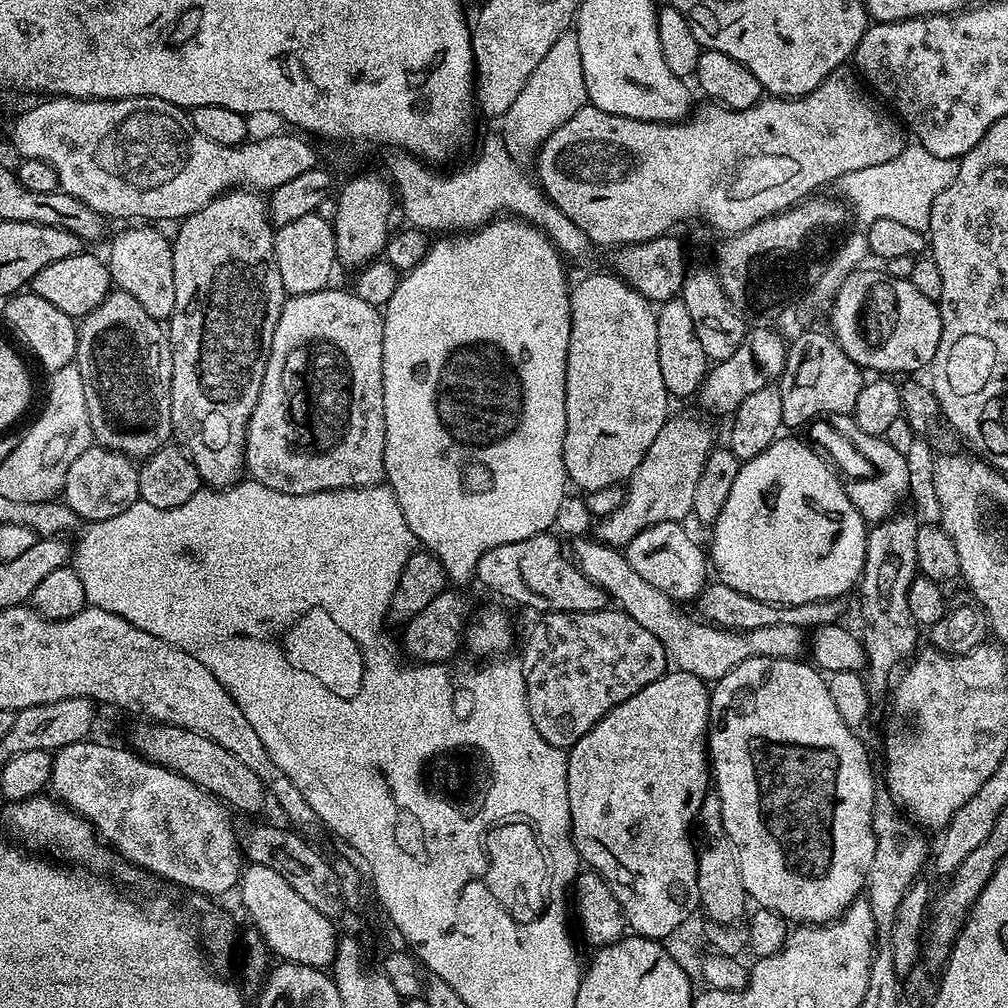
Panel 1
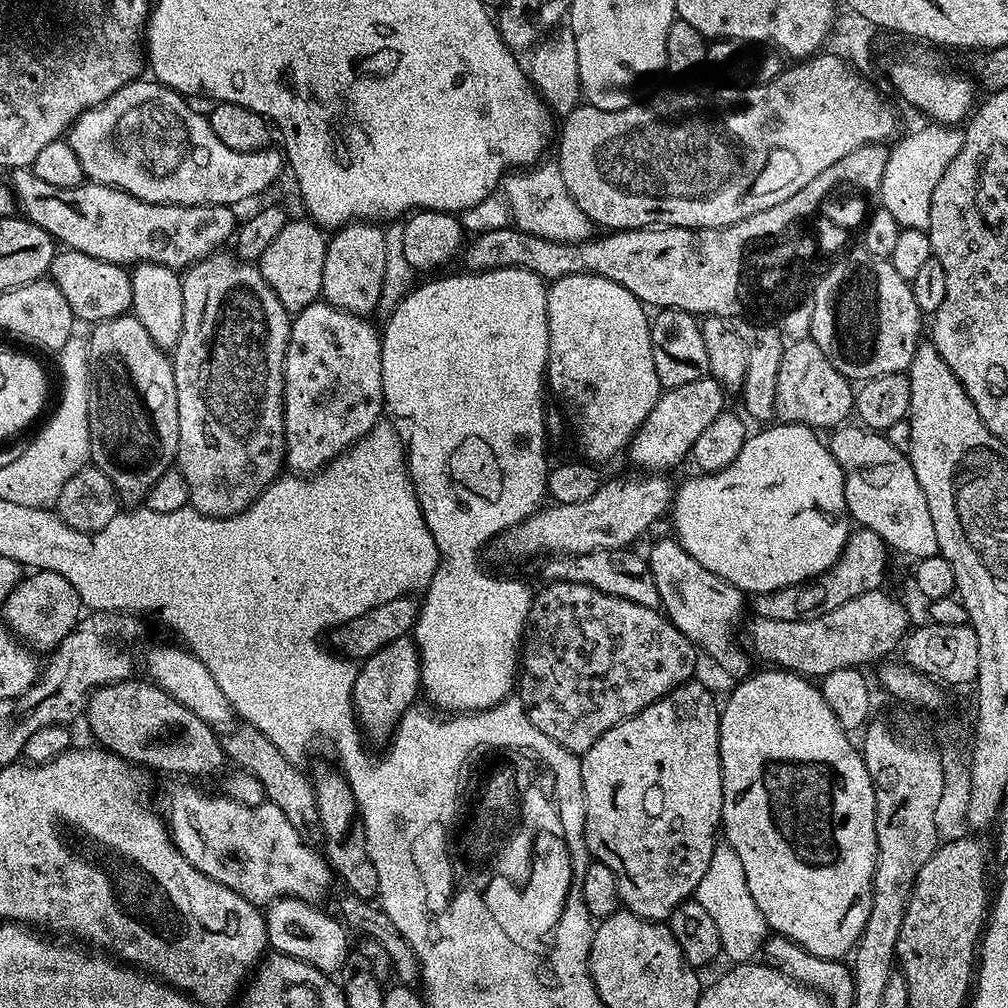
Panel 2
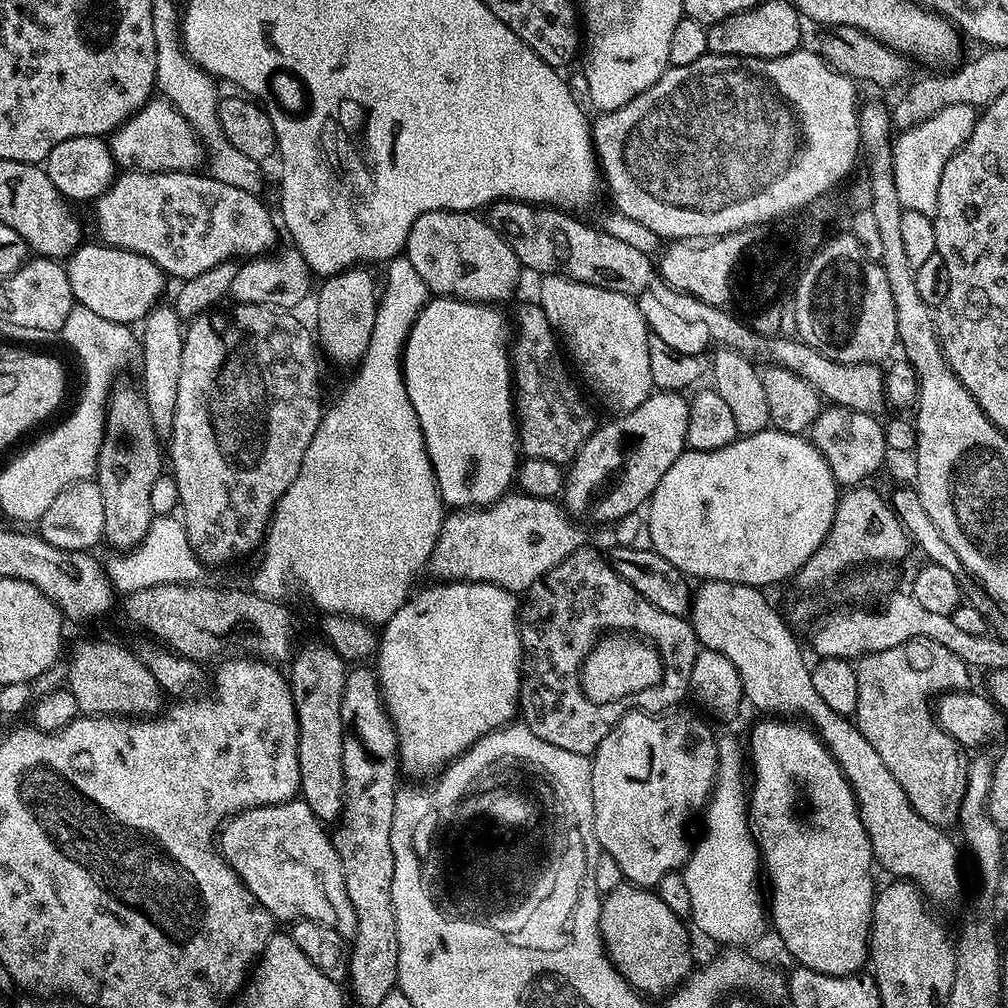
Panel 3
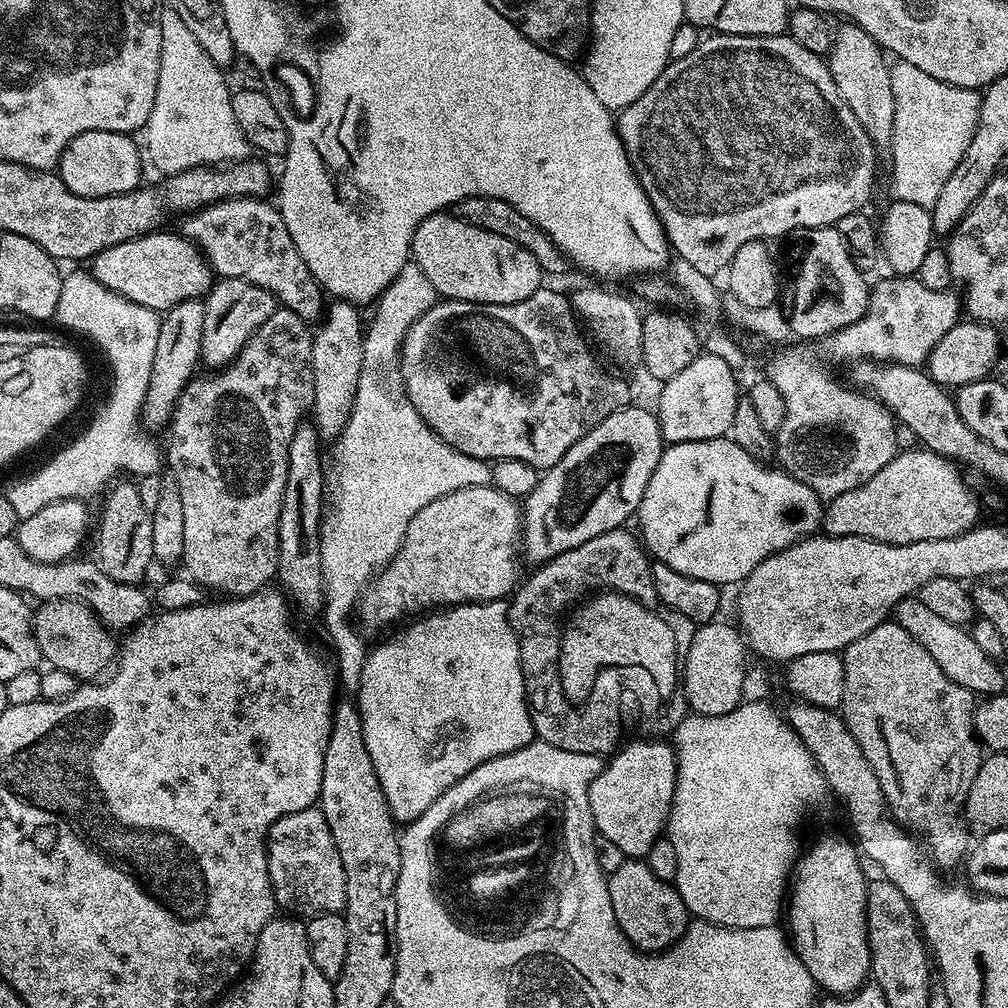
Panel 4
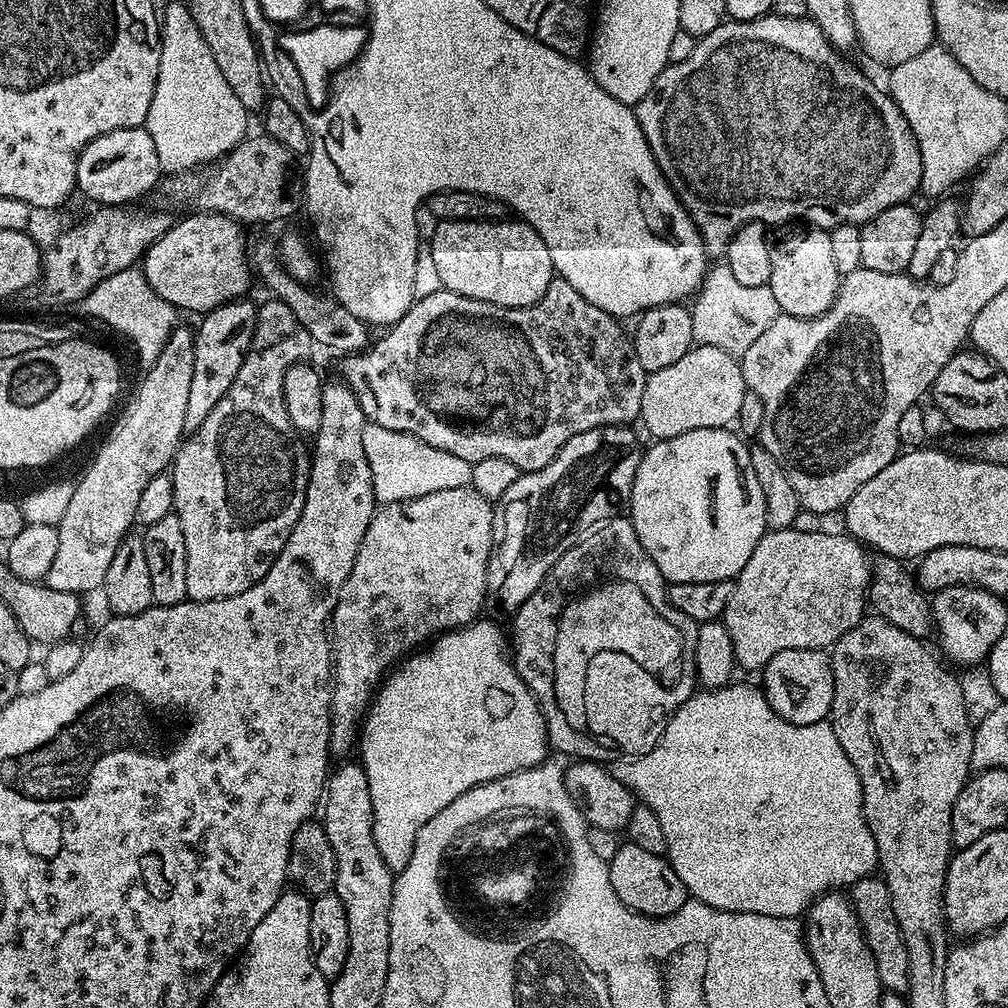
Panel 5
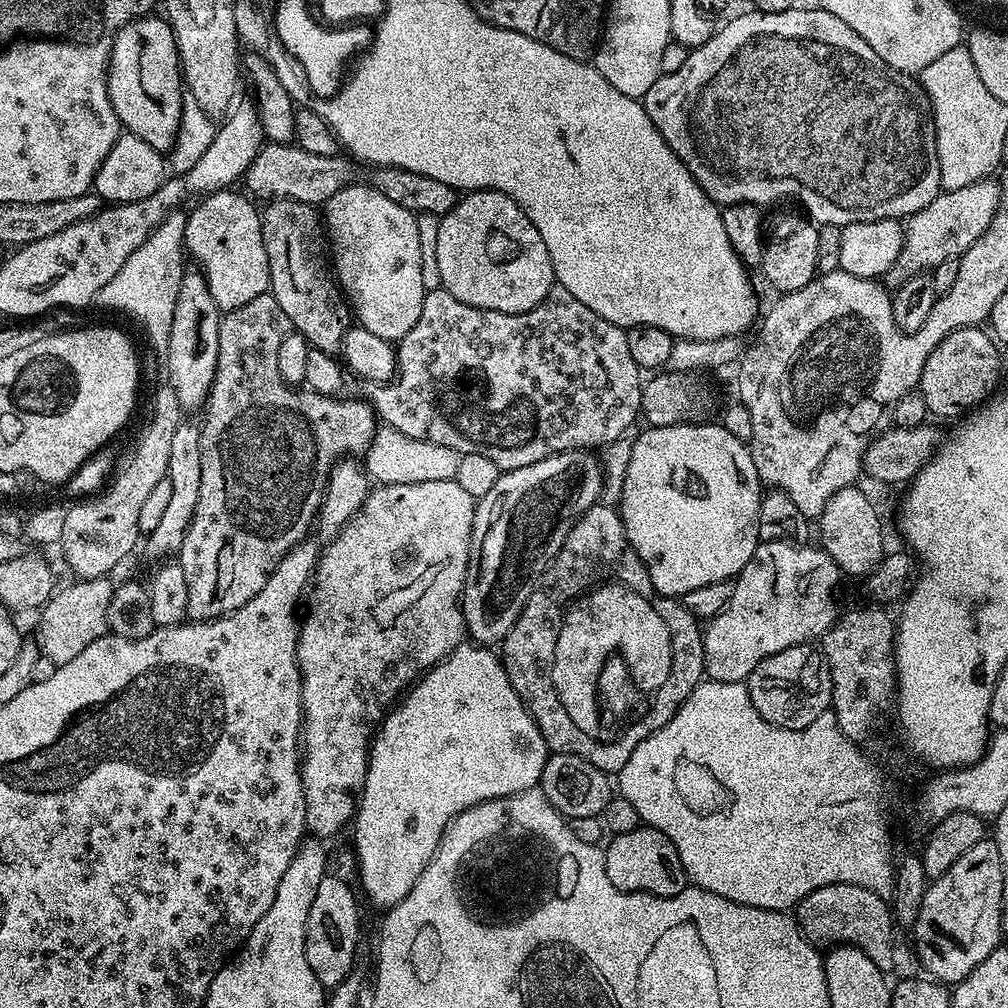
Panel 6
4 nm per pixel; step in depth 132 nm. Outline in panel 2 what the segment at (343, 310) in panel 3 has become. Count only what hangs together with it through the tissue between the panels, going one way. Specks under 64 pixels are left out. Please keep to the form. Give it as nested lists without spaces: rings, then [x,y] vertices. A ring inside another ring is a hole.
[[[353,222],[333,231],[328,240],[326,262],[322,266],[322,296],[327,303],[347,312],[372,314],[380,306],[382,278],[386,278],[386,238],[385,229],[376,222]]]

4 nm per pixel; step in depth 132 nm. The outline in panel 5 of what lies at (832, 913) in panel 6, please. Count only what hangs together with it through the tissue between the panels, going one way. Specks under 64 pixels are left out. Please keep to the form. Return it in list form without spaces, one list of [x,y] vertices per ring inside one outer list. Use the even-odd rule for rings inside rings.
[[[876,874],[863,876],[861,880],[850,885],[850,899],[860,928],[864,931],[866,942],[874,954],[881,989],[901,994],[907,993],[910,958],[906,954],[906,942],[902,942],[902,930],[898,930],[898,922],[890,906],[890,894],[886,890],[883,879]]]

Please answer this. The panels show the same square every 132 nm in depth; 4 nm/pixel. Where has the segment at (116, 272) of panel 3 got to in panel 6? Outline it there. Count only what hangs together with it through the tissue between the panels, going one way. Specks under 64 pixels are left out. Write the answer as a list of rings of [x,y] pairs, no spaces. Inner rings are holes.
[[[236,190],[209,192],[192,213],[187,213],[184,221],[184,247],[187,255],[191,259],[193,256],[200,263],[197,264],[199,271],[204,273],[210,294],[222,310],[246,306],[250,298],[263,296],[270,288],[268,258],[262,240],[261,209],[255,208],[251,204],[253,201],[247,195],[244,196],[239,196]]]

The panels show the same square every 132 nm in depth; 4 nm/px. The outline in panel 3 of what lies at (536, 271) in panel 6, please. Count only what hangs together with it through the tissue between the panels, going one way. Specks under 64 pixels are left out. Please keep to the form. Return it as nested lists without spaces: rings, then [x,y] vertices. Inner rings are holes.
[[[427,212],[414,222],[408,235],[406,255],[410,266],[418,270],[429,293],[440,298],[470,300],[495,305],[516,288],[522,265],[514,250],[494,230],[487,219],[472,212]]]

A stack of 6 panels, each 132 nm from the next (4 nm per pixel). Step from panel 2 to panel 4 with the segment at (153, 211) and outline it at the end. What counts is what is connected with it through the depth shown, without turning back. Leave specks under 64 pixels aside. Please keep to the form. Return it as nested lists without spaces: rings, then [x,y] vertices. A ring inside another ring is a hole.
[[[239,196],[233,200],[220,200],[198,212],[187,213],[180,224],[179,231],[187,240],[192,241],[208,259],[213,273],[220,278],[242,278],[246,282],[254,282],[254,286],[262,286],[283,307],[288,308],[298,318],[306,322],[316,322],[326,311],[326,293],[320,283],[310,274],[310,266],[302,262],[302,254],[298,254],[298,246],[294,246],[294,238],[290,238],[290,230],[286,230],[286,222],[282,222],[282,214],[275,203],[255,196]]]

